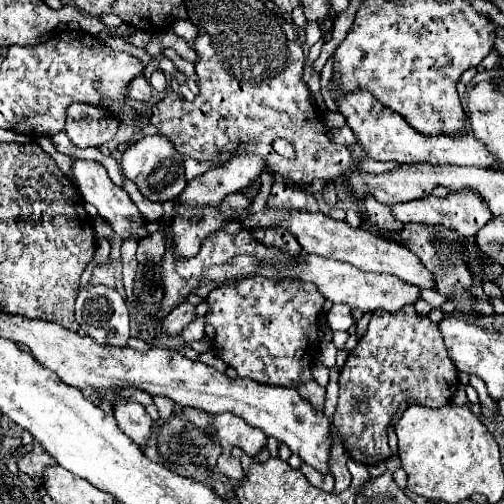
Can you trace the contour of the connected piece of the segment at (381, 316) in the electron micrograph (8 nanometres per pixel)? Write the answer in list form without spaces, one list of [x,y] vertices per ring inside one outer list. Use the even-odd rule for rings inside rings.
[[[413,304],[397,312],[373,312],[367,334],[349,352],[339,376],[339,404],[331,434],[339,436],[357,462],[373,466],[391,458],[387,426],[403,402],[415,400],[427,408],[449,404],[459,386],[457,368],[447,354],[439,324],[419,316]]]

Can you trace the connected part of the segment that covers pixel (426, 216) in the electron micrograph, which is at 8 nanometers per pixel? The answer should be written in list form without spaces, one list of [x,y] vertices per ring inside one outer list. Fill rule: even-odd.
[[[451,192],[443,200],[435,198],[435,196],[427,196],[425,200],[413,200],[407,204],[393,204],[391,214],[405,224],[407,222],[439,224],[439,226],[445,226],[445,228],[459,232],[461,236],[475,236],[491,220],[491,212],[489,212],[487,204],[483,204],[483,200],[479,200],[479,196],[475,196],[473,192],[459,192],[459,194]]]

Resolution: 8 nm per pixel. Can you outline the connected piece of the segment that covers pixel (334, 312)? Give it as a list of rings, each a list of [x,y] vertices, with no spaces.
[[[335,304],[327,312],[327,324],[329,324],[329,328],[333,332],[337,332],[337,330],[349,330],[355,324],[355,320],[351,316],[351,308],[345,306],[345,304]]]

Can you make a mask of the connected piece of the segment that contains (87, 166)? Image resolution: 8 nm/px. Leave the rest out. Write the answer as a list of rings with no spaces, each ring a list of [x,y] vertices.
[[[75,160],[75,164],[73,164],[73,176],[77,180],[77,186],[81,190],[83,200],[89,202],[89,204],[93,204],[97,208],[99,216],[105,218],[123,240],[127,240],[127,238],[143,240],[143,238],[149,236],[149,232],[145,228],[147,218],[137,210],[137,206],[133,204],[133,200],[129,198],[129,194],[121,186],[117,186],[117,184],[111,182],[111,178],[107,176],[105,166],[101,166],[95,160]]]

